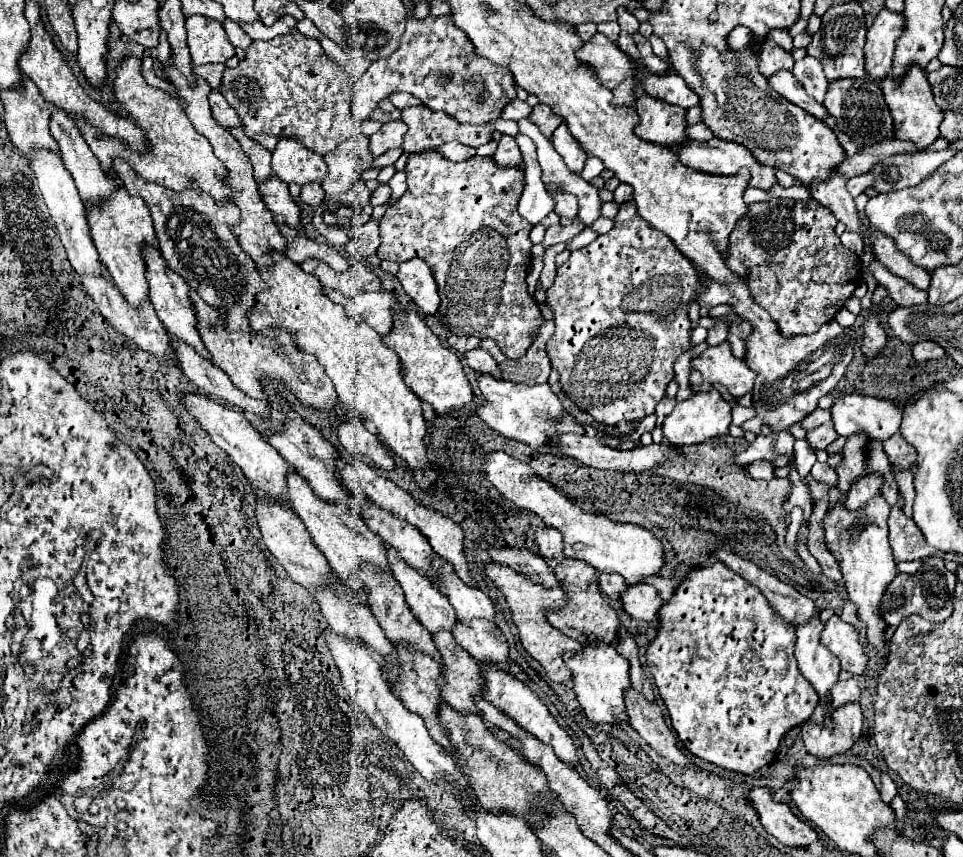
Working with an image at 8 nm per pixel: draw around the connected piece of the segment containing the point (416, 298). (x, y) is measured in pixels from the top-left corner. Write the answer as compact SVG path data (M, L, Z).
M411 258L399 264L397 280L401 282L403 290L413 298L413 302L425 312L435 314L439 308L439 294L435 278L429 266L421 258Z

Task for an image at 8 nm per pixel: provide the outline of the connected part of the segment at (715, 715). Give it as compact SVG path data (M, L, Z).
M713 562L709 566L691 570L687 574L687 578L683 580L683 584L677 588L677 592L673 594L673 598L669 602L665 602L659 618L661 618L661 624L659 624L657 638L647 648L647 672L655 680L655 686L659 688L659 696L663 698L663 702L669 710L671 724L673 724L677 736L681 738L681 742L685 744L685 748L691 754L695 754L707 762L713 762L721 768L727 768L727 770L735 770L741 774L753 774L755 770L763 768L773 758L773 752L777 750L781 738L791 728L801 726L803 722L807 722L813 716L813 712L819 704L819 698L817 698L817 692L813 690L813 686L809 686L809 682L805 682L805 678L801 678L801 672L797 668L797 658L793 656L795 642L797 642L795 628L789 626L779 614L775 614L769 608L767 598L757 590L757 586L747 584L739 574L733 574L733 570L729 570L723 562Z

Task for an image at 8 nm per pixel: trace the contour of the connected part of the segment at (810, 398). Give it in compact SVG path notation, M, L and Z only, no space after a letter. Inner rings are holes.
M705 280L705 294L697 300L701 308L713 308L719 305L731 305L735 313L753 324L753 332L747 340L745 361L751 370L755 370L755 388L753 388L753 404L757 408L757 416L745 422L743 430L753 430L759 434L761 424L769 424L773 430L787 430L789 426L801 422L809 412L817 408L821 396L833 392L837 382L847 372L847 366L853 358L855 348L855 330L843 328L837 322L829 322L821 326L815 334L801 334L785 338L777 322L769 316L767 310L761 310L750 295L746 284L737 283L722 285Z

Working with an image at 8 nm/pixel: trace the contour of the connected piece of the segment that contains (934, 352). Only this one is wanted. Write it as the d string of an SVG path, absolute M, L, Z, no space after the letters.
M919 342L913 346L913 358L917 362L925 362L925 360L939 360L945 356L945 350L937 344L937 342Z

